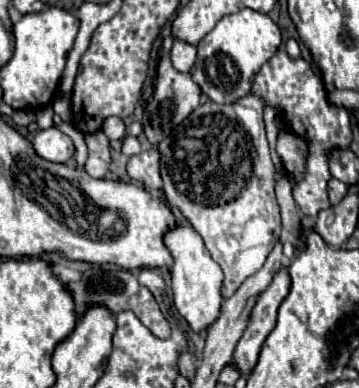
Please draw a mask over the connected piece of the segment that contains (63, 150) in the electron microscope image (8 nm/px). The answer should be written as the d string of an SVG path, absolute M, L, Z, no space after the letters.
M56 128L38 130L32 140L34 152L48 162L68 162L74 156L72 140Z

